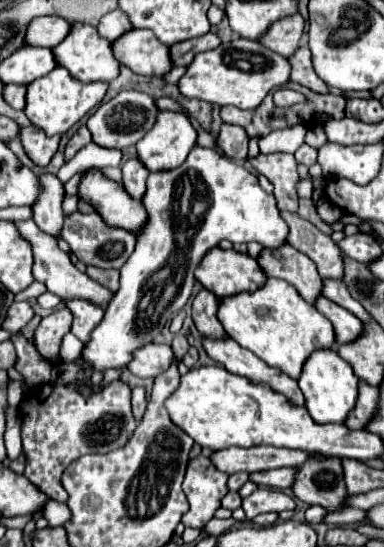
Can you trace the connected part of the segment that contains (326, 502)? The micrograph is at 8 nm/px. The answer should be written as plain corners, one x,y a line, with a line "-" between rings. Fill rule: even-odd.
338,457
306,461
302,467
298,467
292,491
308,505
320,505
328,511
342,511
342,501
348,497
342,461

